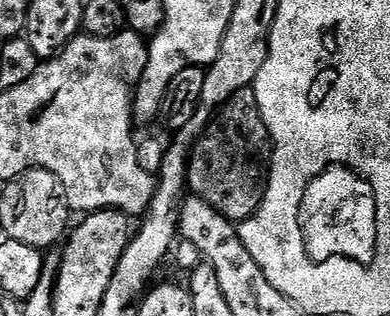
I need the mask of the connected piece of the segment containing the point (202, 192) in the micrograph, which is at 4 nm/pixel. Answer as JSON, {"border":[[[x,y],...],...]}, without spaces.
{"border":[[[252,88],[238,90],[218,110],[217,119],[194,147],[187,184],[196,197],[211,204],[230,222],[243,224],[257,213],[265,199],[275,153],[273,137]]]}

